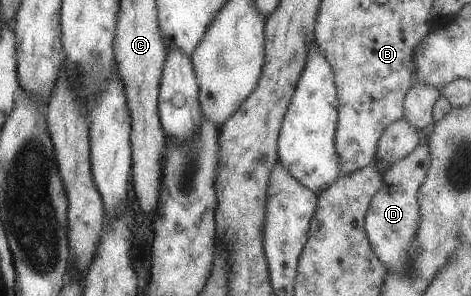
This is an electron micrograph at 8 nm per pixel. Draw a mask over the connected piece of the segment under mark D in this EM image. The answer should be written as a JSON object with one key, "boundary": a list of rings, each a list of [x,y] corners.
{"boundary":[[[426,141],[417,143],[416,147],[404,157],[392,162],[381,175],[378,191],[370,198],[368,209],[363,219],[364,231],[376,257],[385,265],[388,272],[406,272],[409,266],[407,249],[417,228],[416,192],[427,174],[430,152]]]}

